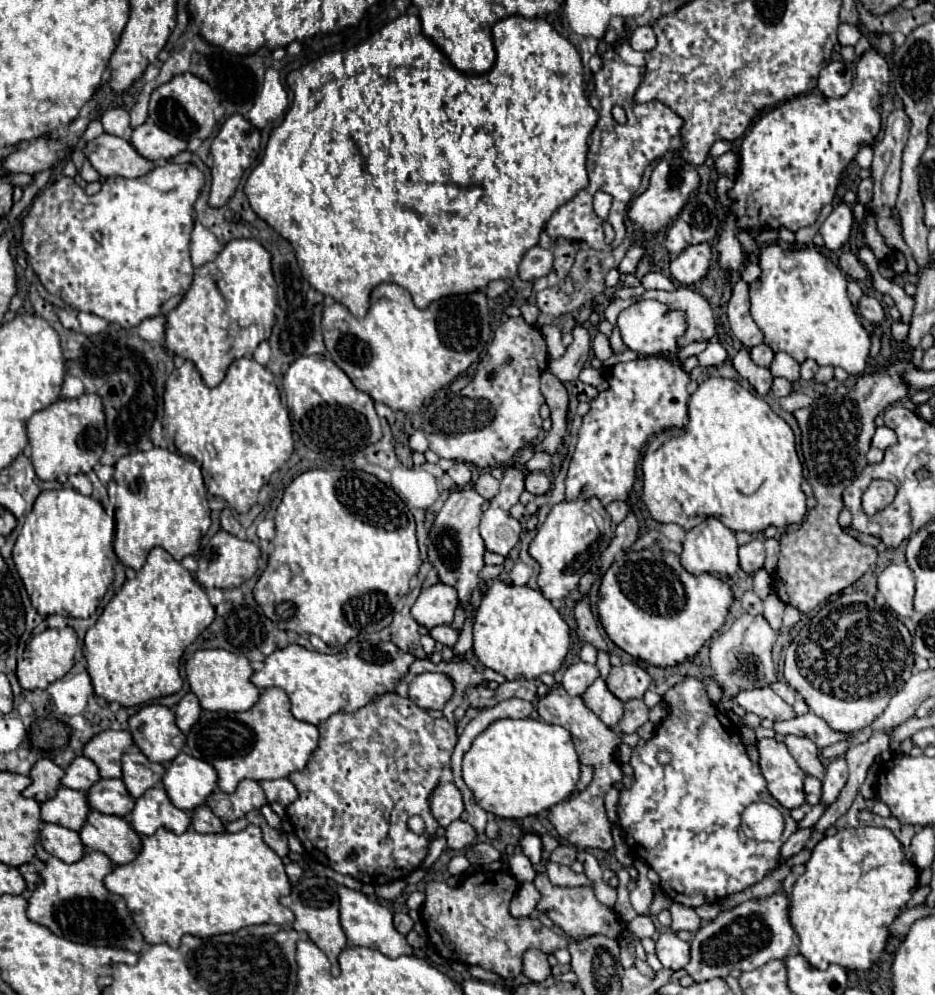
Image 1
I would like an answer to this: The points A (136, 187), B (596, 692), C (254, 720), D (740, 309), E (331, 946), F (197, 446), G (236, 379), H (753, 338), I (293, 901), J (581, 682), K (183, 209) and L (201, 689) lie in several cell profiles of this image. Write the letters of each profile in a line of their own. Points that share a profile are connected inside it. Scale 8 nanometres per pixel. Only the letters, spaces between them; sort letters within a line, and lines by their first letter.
A K
B
C
D H
E I
F G
J
L

